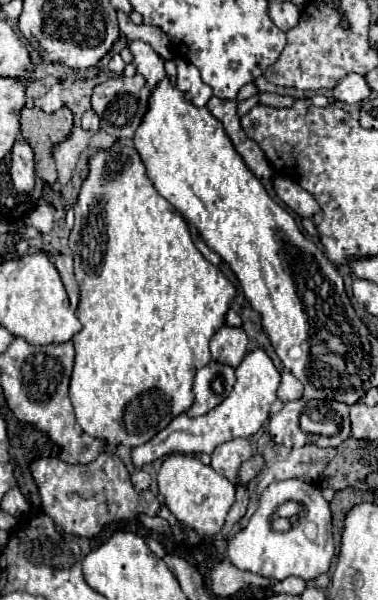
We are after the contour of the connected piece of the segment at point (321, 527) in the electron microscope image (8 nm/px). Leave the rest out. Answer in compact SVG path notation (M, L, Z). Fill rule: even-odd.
M285 479L271 483L261 493L259 507L253 513L249 525L233 537L227 537L227 557L231 559L231 563L241 571L251 571L275 581L281 581L291 575L301 577L305 581L313 581L321 573L327 573L335 555L335 543L331 529L331 509L329 503L323 499L318 482L310 484L299 479ZM285 501L297 501L303 507L303 513L299 513L299 519L289 531L279 533L271 529L271 517Z

